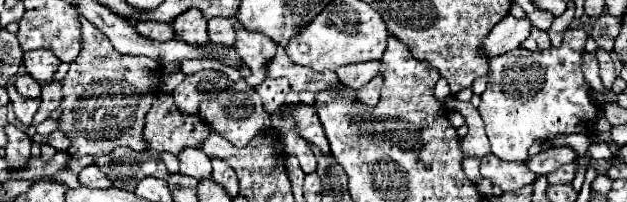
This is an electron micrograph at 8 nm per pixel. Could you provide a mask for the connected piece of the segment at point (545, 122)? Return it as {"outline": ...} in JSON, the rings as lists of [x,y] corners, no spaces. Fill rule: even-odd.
{"outline":[[[567,29],[559,49],[551,47],[529,53],[519,47],[507,53],[507,57],[489,61],[489,83],[481,95],[479,113],[487,127],[491,151],[499,159],[525,161],[529,157],[529,147],[539,139],[555,139],[569,133],[595,133],[595,127],[583,127],[585,123],[595,123],[603,115],[581,71],[587,37],[583,29]]]}

